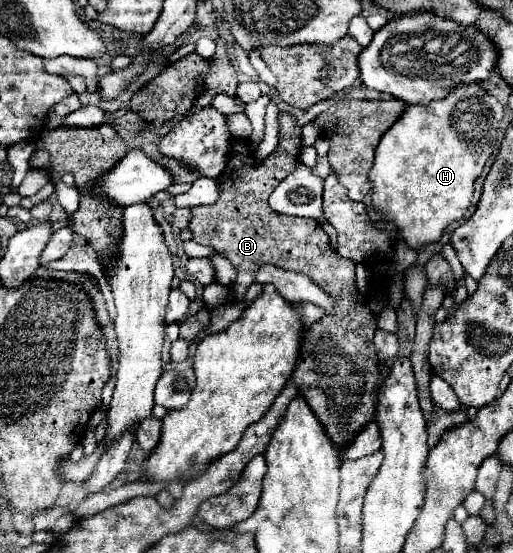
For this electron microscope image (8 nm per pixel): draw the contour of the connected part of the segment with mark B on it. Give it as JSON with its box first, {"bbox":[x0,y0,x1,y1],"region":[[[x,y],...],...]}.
{"bbox":[190,113,390,451],"region":[[[280,113],[280,145],[264,163],[256,163],[254,151],[244,141],[232,141],[232,157],[220,177],[220,199],[214,205],[192,209],[194,217],[190,231],[196,243],[210,245],[232,261],[238,271],[234,283],[238,301],[242,301],[246,289],[254,283],[256,271],[264,263],[304,273],[332,295],[334,315],[324,315],[324,319],[304,329],[300,359],[292,381],[302,387],[304,399],[324,425],[334,447],[340,451],[366,427],[368,421],[374,419],[378,387],[390,367],[376,359],[372,345],[378,329],[376,317],[364,303],[356,301],[358,287],[354,263],[336,255],[326,231],[314,219],[296,217],[296,221],[292,221],[292,217],[280,215],[268,205],[272,189],[276,189],[276,185],[296,167],[296,157],[302,147],[300,131],[302,127],[292,115]]]}

